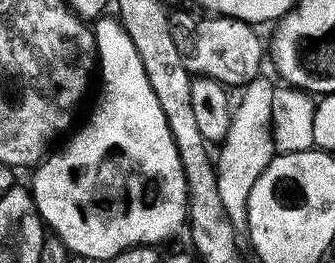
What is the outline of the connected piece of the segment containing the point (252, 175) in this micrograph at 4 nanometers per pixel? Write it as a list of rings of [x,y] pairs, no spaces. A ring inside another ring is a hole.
[[[260,76],[242,87],[239,102],[234,103],[231,111],[229,132],[223,137],[218,147],[219,160],[214,163],[217,176],[217,193],[221,195],[221,204],[225,204],[225,212],[236,228],[246,227],[247,200],[253,184],[257,184],[257,176],[265,172],[265,168],[275,157],[275,141],[271,135],[271,105],[276,83],[271,83],[266,76]]]

